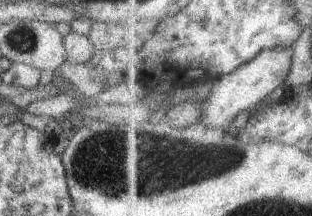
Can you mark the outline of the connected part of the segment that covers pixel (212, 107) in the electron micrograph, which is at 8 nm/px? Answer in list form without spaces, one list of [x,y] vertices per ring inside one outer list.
[[[292,48],[265,50],[255,60],[241,66],[235,73],[218,78],[210,95],[203,103],[203,117],[200,124],[208,128],[230,131],[229,128],[238,115],[242,115],[251,107],[260,105],[280,85],[286,83],[292,71],[292,59]]]

